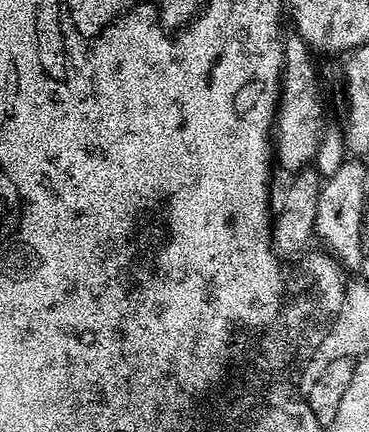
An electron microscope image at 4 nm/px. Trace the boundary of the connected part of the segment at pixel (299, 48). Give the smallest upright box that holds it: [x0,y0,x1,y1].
[272,35,324,174]

